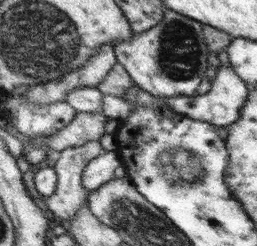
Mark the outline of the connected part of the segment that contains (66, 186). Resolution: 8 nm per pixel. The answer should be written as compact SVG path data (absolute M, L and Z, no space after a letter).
M90 142L86 145L80 147L69 147L61 152L61 155L57 162L55 163L55 172L57 172L57 189L53 195L49 197L41 196L38 190L36 189L36 177L37 174L32 171L31 175L23 176L23 180L28 187L28 190L31 192L33 197L42 199L46 205L47 209L51 211L52 215L61 218L61 219L73 219L77 215L77 211L88 203L88 194L89 192L83 187L82 184L82 173L87 163L91 159L95 159L99 156L103 156L107 153L99 142Z

